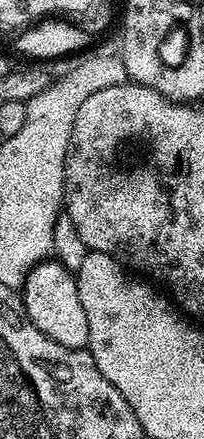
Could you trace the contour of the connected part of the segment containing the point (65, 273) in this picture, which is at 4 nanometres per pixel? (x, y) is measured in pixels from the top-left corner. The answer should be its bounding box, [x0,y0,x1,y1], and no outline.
[21,258,89,349]

